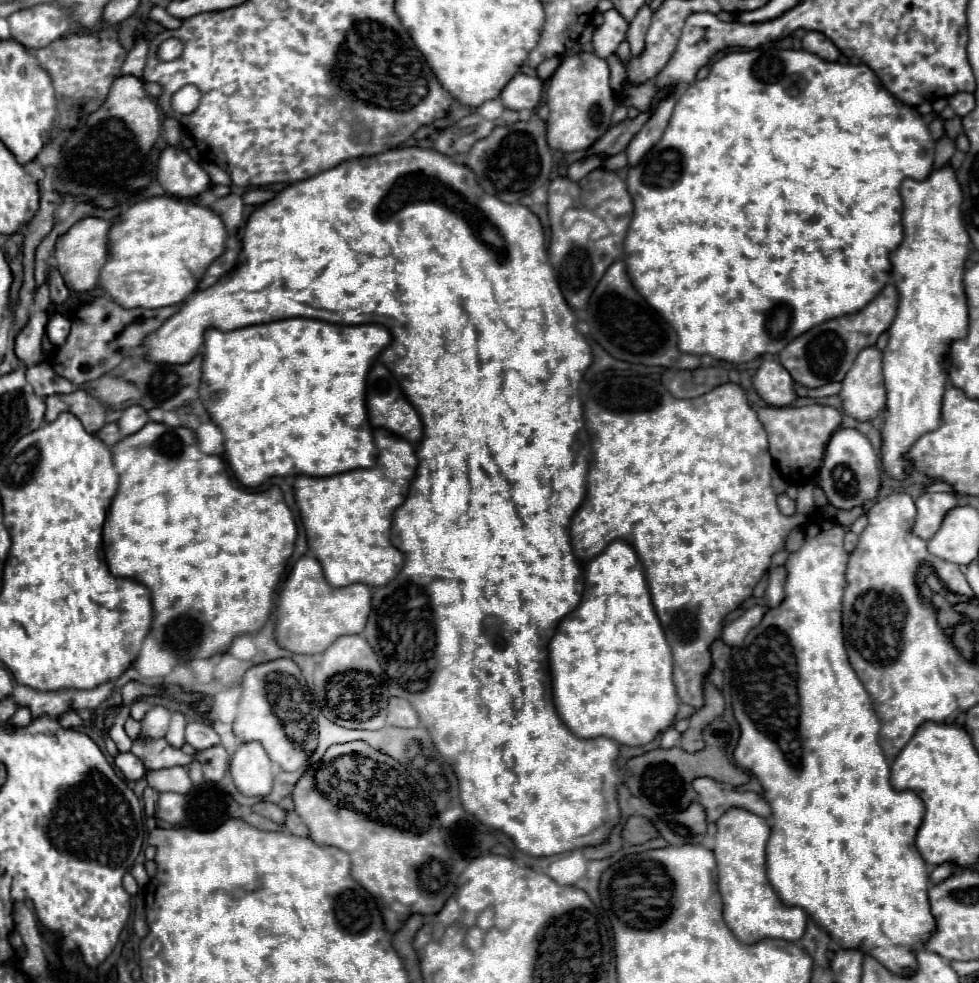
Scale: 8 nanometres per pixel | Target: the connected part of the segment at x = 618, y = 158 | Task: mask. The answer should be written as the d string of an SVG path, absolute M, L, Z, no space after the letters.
M624 152L607 158L603 162L603 168L608 171L616 171L627 166L627 158Z

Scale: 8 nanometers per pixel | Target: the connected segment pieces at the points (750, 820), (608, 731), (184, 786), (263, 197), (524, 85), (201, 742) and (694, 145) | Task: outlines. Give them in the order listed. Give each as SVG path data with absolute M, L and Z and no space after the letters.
M730 808L726 816L716 820L716 826L714 856L720 878L718 888L724 902L724 922L732 934L744 944L754 944L762 938L782 938L790 942L802 938L806 928L806 912L802 908L782 904L780 896L766 878L764 848L770 836L768 822L762 816L754 816L754 812L746 812L744 808Z
M616 540L608 544L608 548L590 562L582 602L558 624L548 644L548 656L554 706L562 722L578 738L606 736L624 746L644 746L672 726L678 710L678 696L672 684L672 648L654 612L642 564L628 542Z
M184 766L162 768L162 770L148 770L146 772L148 786L158 792L178 792L188 794L192 790L192 782L188 778L188 770Z
M254 188L254 190L246 190L246 192L242 194L242 202L244 202L244 204L254 204L254 206L258 206L258 204L264 204L266 200L270 200L272 196L274 196L274 192Z
M518 72L500 92L500 100L508 110L534 110L540 102L542 82L536 76Z
M190 722L186 726L186 742L194 750L204 750L204 748L210 748L210 746L218 744L220 736L214 732L212 726L208 726L204 722Z
M740 50L740 52L730 52L726 56L722 56L720 60L716 60L710 66L710 74L704 80L696 80L692 82L684 94L678 98L676 108L672 112L670 124L662 136L662 140L650 148L650 152L644 154L644 158L636 164L628 168L628 178L626 178L626 186L628 192L634 200L634 218L630 222L626 240L624 240L624 262L628 266L628 276L634 284L634 288L638 290L640 296L644 296L644 300L676 330L678 334L678 348L682 352L688 354L708 354L716 360L724 360L724 362L732 362L732 364L740 364L740 362L750 362L758 356L764 354L778 354L790 340L798 338L800 334L804 334L806 330L810 330L816 324L822 324L830 318L838 318L850 312L858 312L862 310L870 300L874 300L874 296L878 296L878 292L886 286L888 282L888 272L890 272L890 260L888 254L900 244L902 236L904 236L904 228L902 228L902 202L900 202L900 184L904 178L914 178L914 180L924 180L930 170L932 170L932 162L934 162L934 138L926 126L926 122L922 120L920 112L916 108L910 108L906 104L902 104L900 100L894 100L894 96L890 96L890 92L886 92L886 88L882 88L878 76L874 76L874 72L864 66L864 64L840 64L840 62L826 62L806 50Z

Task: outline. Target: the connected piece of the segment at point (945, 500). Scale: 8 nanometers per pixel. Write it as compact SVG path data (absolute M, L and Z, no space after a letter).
M940 492L940 494L922 494L916 500L916 520L912 526L912 532L922 538L930 540L932 534L938 530L944 514L958 504L956 496L950 492Z

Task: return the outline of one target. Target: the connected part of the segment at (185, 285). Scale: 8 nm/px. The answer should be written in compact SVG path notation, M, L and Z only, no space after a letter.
M154 196L132 204L110 226L108 246L110 256L100 272L100 287L124 308L162 308L184 302L198 286L206 268L225 250L226 228L210 208L186 202L174 196Z

